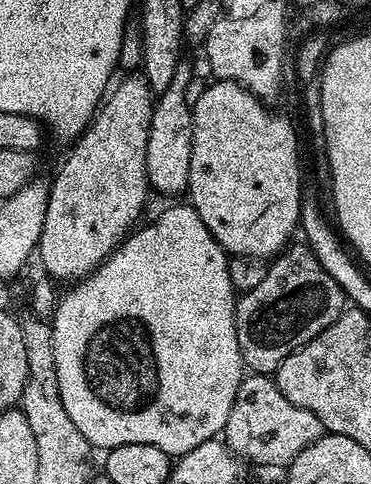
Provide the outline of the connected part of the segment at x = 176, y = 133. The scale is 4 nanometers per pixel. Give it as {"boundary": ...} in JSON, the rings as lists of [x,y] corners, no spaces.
{"boundary":[[[184,81],[166,87],[155,98],[150,119],[150,135],[146,139],[146,175],[149,186],[156,189],[168,199],[176,199],[187,194],[190,179],[190,155],[192,154],[192,105],[186,99]]]}

